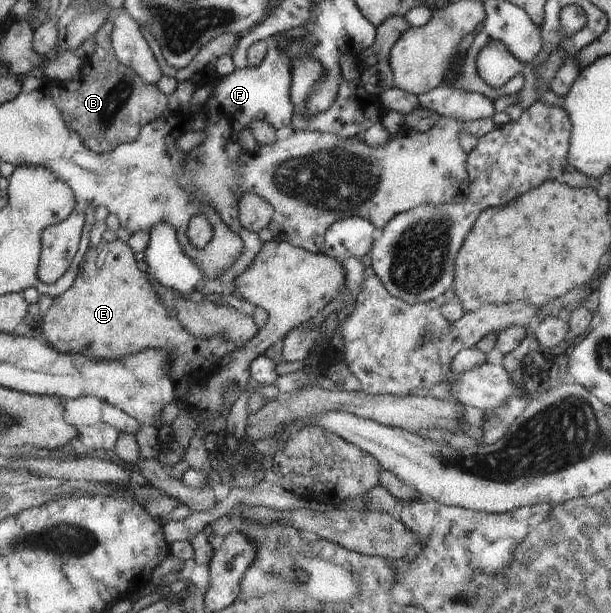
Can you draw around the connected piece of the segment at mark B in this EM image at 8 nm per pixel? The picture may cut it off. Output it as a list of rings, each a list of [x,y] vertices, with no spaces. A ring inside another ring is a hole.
[[[106,20],[104,25],[95,33],[95,52],[92,57],[83,58],[78,79],[70,81],[49,81],[52,101],[60,111],[60,115],[66,127],[78,134],[80,141],[90,151],[96,153],[110,153],[123,143],[132,143],[138,139],[140,129],[148,123],[156,121],[164,110],[167,110],[168,97],[158,89],[157,85],[146,83],[133,69],[120,63],[116,57],[111,44],[111,31],[113,25],[111,20]]]

